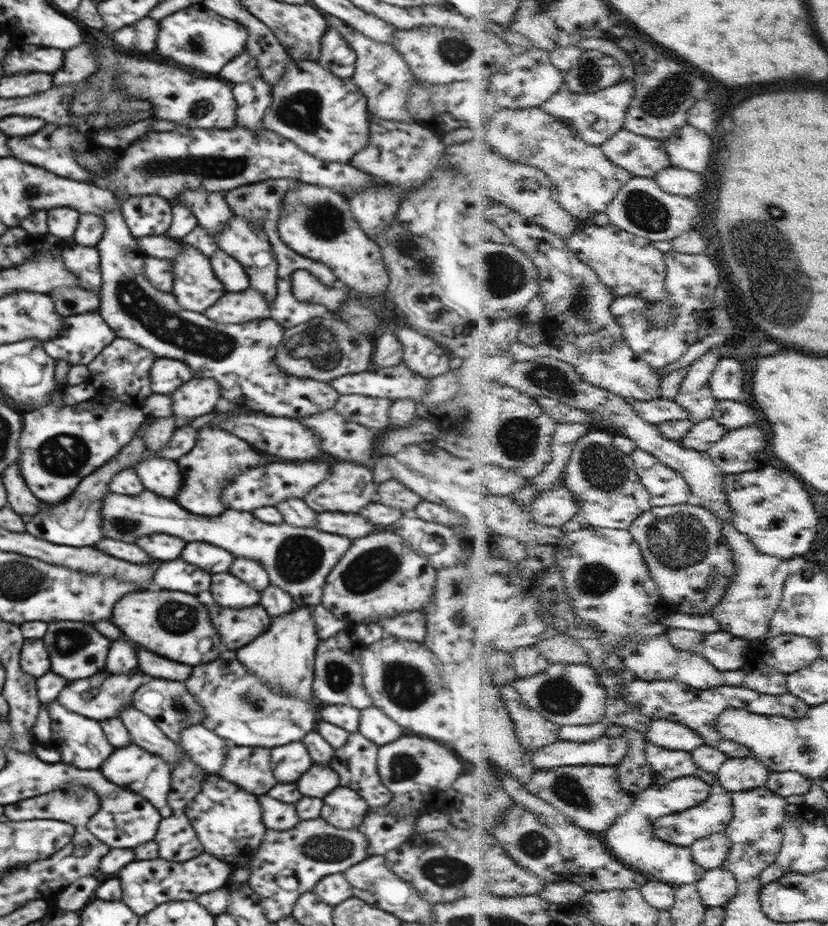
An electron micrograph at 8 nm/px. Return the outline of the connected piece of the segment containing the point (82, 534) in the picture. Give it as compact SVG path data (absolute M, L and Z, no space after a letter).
M134 433L132 441L124 445L120 452L114 456L114 460L110 459L107 463L98 467L92 474L84 477L78 483L73 493L64 500L64 502L54 505L52 510L48 512L40 512L38 516L34 516L28 524L26 530L30 534L42 540L51 542L52 544L63 544L66 546L82 548L96 547L96 542L104 540L102 533L102 504L104 504L104 496L110 494L110 480L122 470L128 469L138 462L138 458L144 454L147 449L142 433Z

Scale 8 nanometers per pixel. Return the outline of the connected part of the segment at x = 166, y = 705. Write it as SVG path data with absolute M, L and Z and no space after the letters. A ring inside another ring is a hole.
M147 679L132 695L130 706L153 719L163 734L178 745L180 745L180 732L184 728L194 724L202 725L202 721L206 719L205 708L201 706L199 700L188 691L184 682L176 680Z

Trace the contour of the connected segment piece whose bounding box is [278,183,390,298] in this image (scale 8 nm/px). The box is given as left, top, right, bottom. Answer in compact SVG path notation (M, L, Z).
M301 184L296 191L285 195L285 204L280 212L278 231L282 241L294 252L315 261L322 261L336 275L338 283L348 288L350 292L362 297L379 298L388 291L390 275L384 265L381 248L360 229L357 219L352 214L348 199L326 186Z

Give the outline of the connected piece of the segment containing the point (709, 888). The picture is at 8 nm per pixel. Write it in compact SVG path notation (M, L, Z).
M724 866L710 869L698 888L709 907L727 907L736 898L740 884L734 872Z

